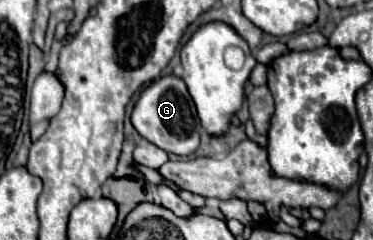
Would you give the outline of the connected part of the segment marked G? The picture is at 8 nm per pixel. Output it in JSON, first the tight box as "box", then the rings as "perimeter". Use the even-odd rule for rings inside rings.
{"box":[131,74,201,156],"perimeter":[[[167,74],[167,76],[153,80],[139,94],[139,100],[131,112],[131,124],[143,138],[147,138],[155,146],[159,146],[171,154],[187,156],[187,154],[195,152],[199,146],[201,126],[199,126],[199,120],[195,114],[195,104],[187,92],[185,82],[173,74]]]}

